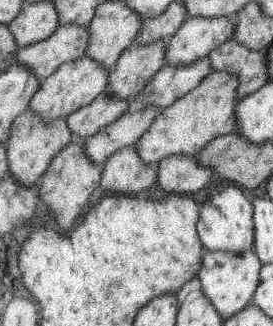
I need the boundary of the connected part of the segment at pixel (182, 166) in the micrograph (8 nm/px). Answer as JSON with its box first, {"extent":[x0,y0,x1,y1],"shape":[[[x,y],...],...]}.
{"extent":[157,156,214,193],"shape":[[[167,156],[158,164],[157,184],[164,193],[197,192],[207,185],[214,171],[211,166],[198,164],[197,156]]]}

